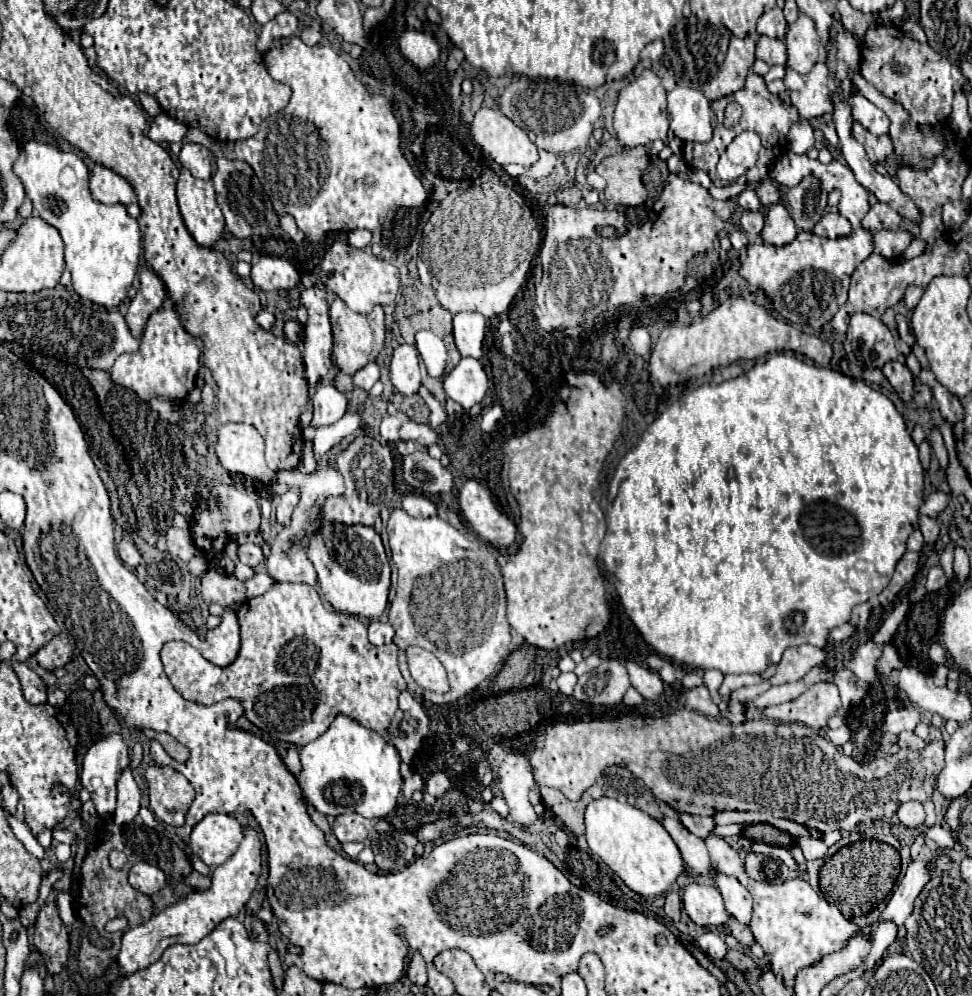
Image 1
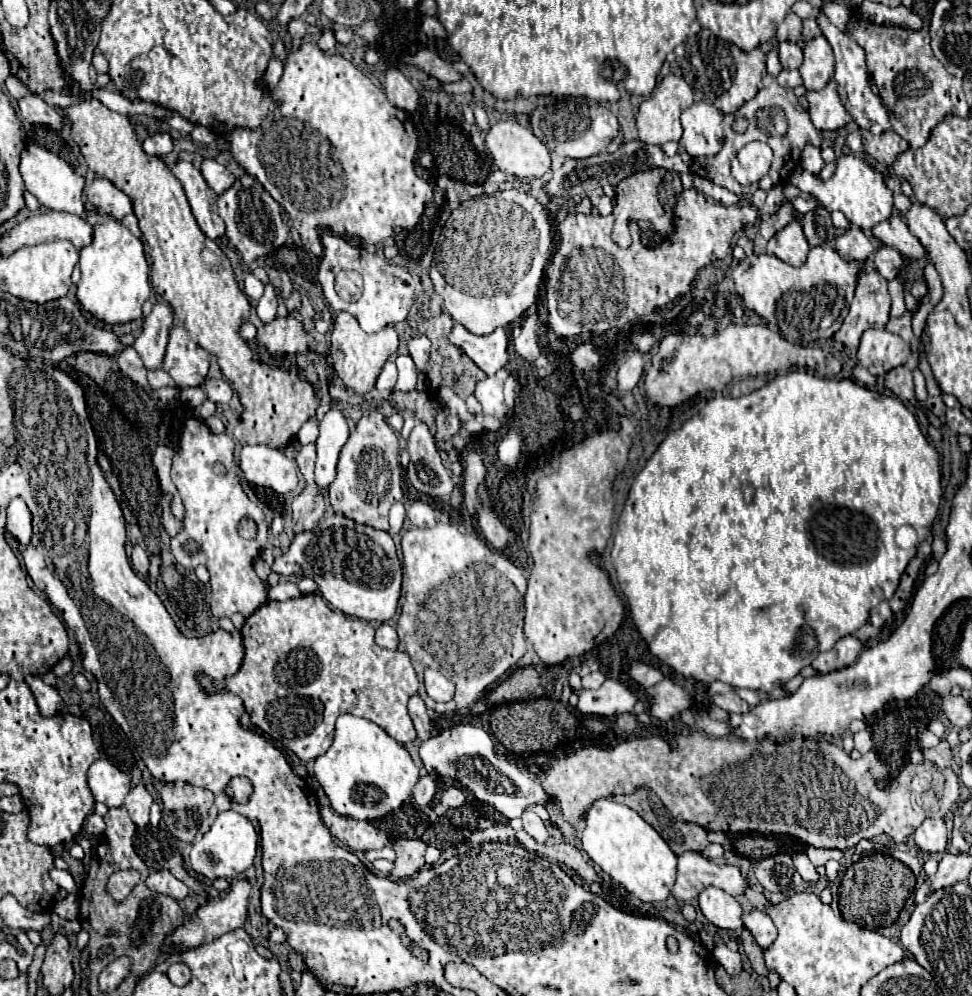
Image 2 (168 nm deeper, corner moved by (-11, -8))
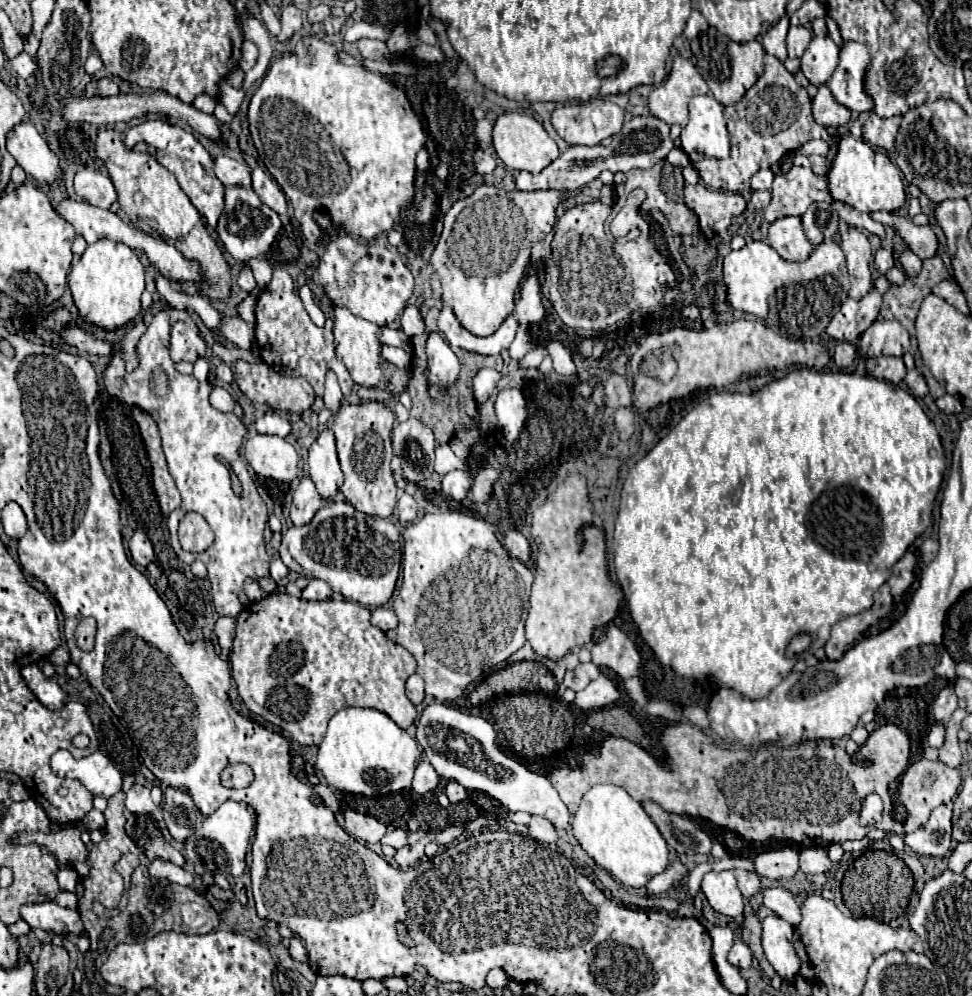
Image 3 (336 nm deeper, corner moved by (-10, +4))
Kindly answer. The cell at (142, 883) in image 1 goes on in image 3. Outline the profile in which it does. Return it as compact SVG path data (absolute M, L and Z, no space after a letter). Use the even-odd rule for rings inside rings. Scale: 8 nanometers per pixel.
M154 859L148 867L150 875L156 877L156 879L168 879L172 883L178 883L178 885L192 885L194 883L194 877L192 877L192 871L188 869L182 869L166 859Z

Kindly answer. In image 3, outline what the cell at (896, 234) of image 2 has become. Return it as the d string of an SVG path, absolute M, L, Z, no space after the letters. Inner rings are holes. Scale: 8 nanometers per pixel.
M872 213L872 219L880 221L882 225L890 227L900 235L900 239L908 245L912 253L916 253L920 259L928 259L936 255L938 239L930 225L914 225L910 217L898 215L898 213Z

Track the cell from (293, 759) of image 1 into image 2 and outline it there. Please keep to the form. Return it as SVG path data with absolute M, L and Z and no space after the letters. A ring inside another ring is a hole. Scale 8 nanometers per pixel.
M321 787L316 789L315 795L317 795L323 823L353 853L383 849L387 845L387 837L377 827L373 827L369 821L355 821L351 817L343 817L333 812L330 801Z

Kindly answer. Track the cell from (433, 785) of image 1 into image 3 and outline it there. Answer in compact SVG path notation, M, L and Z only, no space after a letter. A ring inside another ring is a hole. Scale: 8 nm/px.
M448 781L448 785L446 785L444 793L448 795L450 803L458 803L458 801L466 799L466 789L464 789L460 783L456 783L456 781Z

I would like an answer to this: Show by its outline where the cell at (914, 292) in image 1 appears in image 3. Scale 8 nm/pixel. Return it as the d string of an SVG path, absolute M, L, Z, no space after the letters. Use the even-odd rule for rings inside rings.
M910 249L902 251L902 265L904 265L908 277L916 277L922 271L922 261Z

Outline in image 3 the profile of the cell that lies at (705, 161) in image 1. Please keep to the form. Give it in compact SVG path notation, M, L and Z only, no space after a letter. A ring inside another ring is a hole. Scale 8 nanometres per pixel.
M766 55L764 75L746 95L738 103L724 107L724 119L730 133L728 159L710 159L700 153L690 153L690 161L698 169L700 179L712 189L728 189L746 195L750 191L748 181L758 169L772 167L784 155L794 153L812 139L828 139L828 131L812 117L806 89L794 81L794 75L788 73L774 55Z

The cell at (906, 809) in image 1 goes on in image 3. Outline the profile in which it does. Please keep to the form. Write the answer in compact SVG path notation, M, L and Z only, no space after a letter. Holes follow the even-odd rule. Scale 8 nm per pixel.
M944 805L936 807L930 813L930 819L916 829L914 833L908 833L904 841L922 855L928 857L946 857L950 851L950 827L952 827L952 811Z

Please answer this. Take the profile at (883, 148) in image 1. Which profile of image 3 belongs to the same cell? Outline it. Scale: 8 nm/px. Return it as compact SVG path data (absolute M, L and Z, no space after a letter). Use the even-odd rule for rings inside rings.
M868 113L866 121L862 125L862 135L864 139L874 145L874 147L882 147L886 151L894 149L894 139L898 133L902 117L890 117L890 119L882 119L876 113Z

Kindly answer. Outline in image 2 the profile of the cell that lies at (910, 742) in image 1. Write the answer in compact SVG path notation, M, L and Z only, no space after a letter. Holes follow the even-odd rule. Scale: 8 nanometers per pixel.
M941 739L941 743L939 743L935 749L925 749L923 755L925 755L927 761L935 763L935 765L941 767L941 769L951 767L951 757L953 757L953 755L951 755L951 747L949 747L947 739Z

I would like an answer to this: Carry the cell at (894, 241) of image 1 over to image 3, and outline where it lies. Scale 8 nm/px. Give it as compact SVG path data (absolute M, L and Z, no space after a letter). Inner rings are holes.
M880 247L880 249L876 251L876 255L874 255L874 267L876 267L876 271L878 271L880 275L884 275L888 269L892 269L892 267L894 267L892 251Z

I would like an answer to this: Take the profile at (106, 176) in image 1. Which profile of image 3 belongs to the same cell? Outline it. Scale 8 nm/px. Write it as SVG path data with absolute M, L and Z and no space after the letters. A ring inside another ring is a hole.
M78 171L74 177L74 189L84 201L102 209L108 209L114 201L118 201L118 191L112 179L100 171Z

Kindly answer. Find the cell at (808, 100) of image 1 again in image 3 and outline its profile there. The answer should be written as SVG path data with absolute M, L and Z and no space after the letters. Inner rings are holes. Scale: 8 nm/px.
M828 85L818 87L818 93L812 99L812 111L814 111L816 123L824 127L846 125L850 119L850 109L846 109L832 97L832 91L828 89Z

